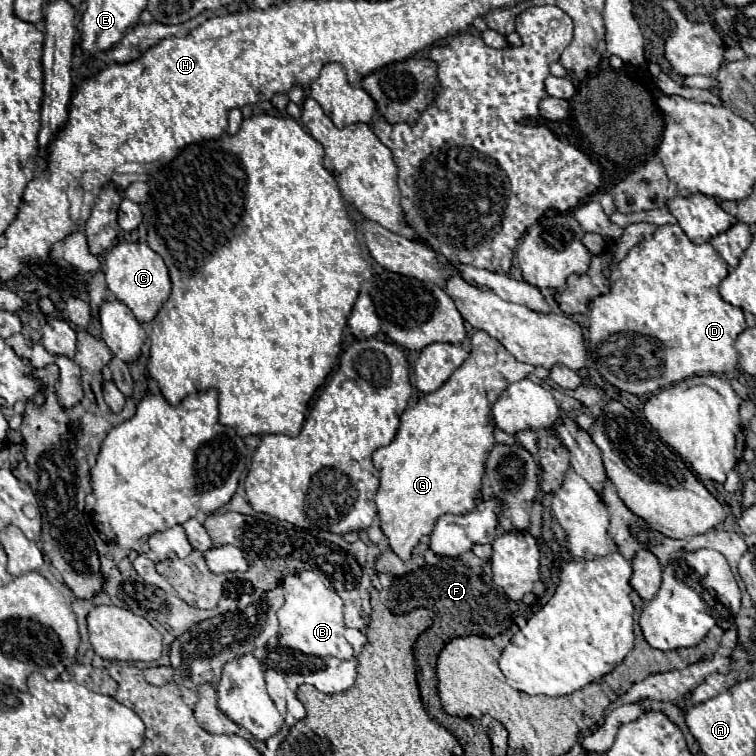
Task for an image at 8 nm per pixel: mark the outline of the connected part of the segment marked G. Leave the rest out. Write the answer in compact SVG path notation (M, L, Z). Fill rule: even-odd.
M475 331L473 337L471 337L471 353L469 353L469 357L465 359L465 363L447 379L447 383L445 383L441 389L437 389L437 391L425 395L423 399L419 399L415 407L405 409L405 411L401 413L401 423L399 423L399 429L397 429L395 439L393 439L387 447L381 447L381 449L377 449L377 451L373 453L373 463L375 463L375 467L377 467L379 473L381 473L381 487L379 487L377 497L375 497L377 515L379 515L379 519L381 519L381 529L383 529L383 533L385 533L387 539L389 539L389 547L391 547L401 559L407 561L407 559L411 557L413 547L421 541L421 537L425 537L425 535L429 535L429 533L433 531L433 525L435 525L435 521L437 521L439 515L443 515L443 513L459 513L459 515L461 515L461 513L471 513L471 511L475 509L475 505L479 503L479 497L481 497L481 479L483 479L483 473L485 473L485 459L487 459L489 451L493 449L493 445L495 445L495 439L493 439L495 423L493 423L491 407L493 407L493 403L499 399L499 395L505 391L505 387L509 387L509 383L515 383L515 381L525 379L529 373L533 373L533 369L535 369L533 365L527 365L527 363L517 361L497 339L489 337L485 331Z

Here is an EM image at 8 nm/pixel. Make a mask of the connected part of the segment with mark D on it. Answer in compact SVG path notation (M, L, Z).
M663 225L663 227L657 229L657 233L653 235L653 239L641 241L639 245L635 245L625 255L625 259L619 261L611 269L611 273L609 273L609 281L611 281L609 293L593 299L593 303L591 303L591 317L589 317L589 321L591 321L591 325L589 325L589 353L591 353L593 361L595 361L597 371L603 375L603 379L609 381L611 385L619 387L621 391L627 391L627 393L633 393L633 395L645 395L645 393L655 393L661 387L667 387L667 385L677 383L681 379L687 379L691 375L705 375L705 373L722 374L735 371L737 361L739 361L739 355L737 355L737 351L735 351L733 345L735 345L737 335L747 325L745 325L745 319L743 319L743 311L737 309L737 307L731 307L719 295L719 283L725 277L727 277L727 263L725 263L725 259L721 259L721 255L709 243L697 245L697 243L689 241L687 235L685 235L685 231L679 225Z

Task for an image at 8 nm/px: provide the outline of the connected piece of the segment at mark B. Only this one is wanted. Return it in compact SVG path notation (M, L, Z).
M311 569L289 575L283 579L281 589L285 603L279 609L279 643L291 649L297 649L307 655L317 657L337 657L351 659L353 647L345 639L345 623L343 623L343 601L337 595L329 578L319 569Z

